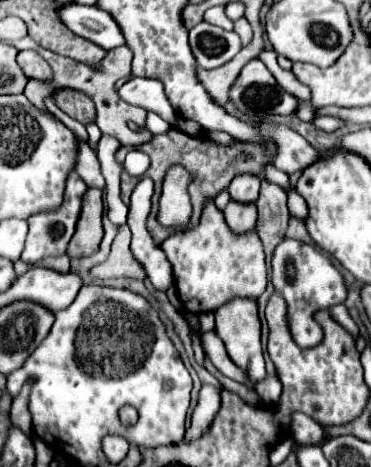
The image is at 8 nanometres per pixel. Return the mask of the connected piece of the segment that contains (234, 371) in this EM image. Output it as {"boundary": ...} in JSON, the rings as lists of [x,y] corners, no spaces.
{"boundary":[[[206,331],[202,333],[202,347],[204,347],[204,353],[208,355],[208,359],[212,361],[212,365],[226,377],[242,383],[244,381],[244,373],[234,365],[230,363],[230,357],[226,353],[226,347],[222,343],[222,339],[218,339],[218,335],[214,331]]]}

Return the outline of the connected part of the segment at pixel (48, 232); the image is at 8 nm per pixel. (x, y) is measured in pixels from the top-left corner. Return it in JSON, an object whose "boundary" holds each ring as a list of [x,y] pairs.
{"boundary":[[[70,173],[68,181],[66,181],[66,193],[64,193],[64,203],[56,209],[56,211],[46,211],[46,213],[36,213],[28,219],[30,229],[28,229],[28,237],[26,237],[26,247],[22,251],[20,261],[24,263],[38,263],[46,257],[60,257],[66,253],[68,241],[74,235],[76,223],[80,219],[80,211],[82,211],[82,203],[84,203],[84,193],[86,193],[86,183],[80,179],[78,173]]]}

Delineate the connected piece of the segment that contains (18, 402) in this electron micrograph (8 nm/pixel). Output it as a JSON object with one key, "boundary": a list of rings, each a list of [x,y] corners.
{"boundary":[[[29,380],[23,385],[20,395],[13,398],[12,409],[10,409],[12,425],[16,425],[26,435],[32,435],[32,423],[30,423],[30,415],[28,415],[28,407],[26,407],[26,401],[28,401],[32,385],[33,380]]]}

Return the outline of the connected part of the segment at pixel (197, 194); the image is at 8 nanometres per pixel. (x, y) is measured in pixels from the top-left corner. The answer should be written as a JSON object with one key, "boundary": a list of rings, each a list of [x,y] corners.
{"boundary":[[[171,127],[170,131],[165,134],[154,135],[150,143],[146,145],[140,145],[140,149],[144,153],[150,155],[150,167],[146,171],[146,175],[154,181],[154,197],[152,197],[152,211],[148,215],[148,221],[146,221],[146,227],[154,239],[154,243],[162,243],[164,239],[168,239],[176,229],[174,227],[162,227],[156,223],[156,213],[158,213],[158,197],[160,197],[160,189],[162,189],[162,175],[164,171],[174,165],[174,163],[180,163],[184,165],[186,169],[190,169],[190,173],[194,175],[194,181],[190,183],[188,187],[188,193],[192,197],[192,207],[194,207],[194,213],[192,213],[192,219],[190,219],[190,225],[194,227],[200,219],[200,213],[202,213],[202,203],[206,197],[216,197],[220,189],[224,189],[238,173],[256,173],[260,175],[262,173],[262,167],[266,163],[272,163],[272,149],[268,149],[268,145],[254,145],[254,143],[236,143],[236,145],[230,145],[230,147],[224,147],[224,145],[216,145],[208,139],[200,139],[200,137],[190,137],[190,135],[184,135],[182,131],[177,128]]]}

